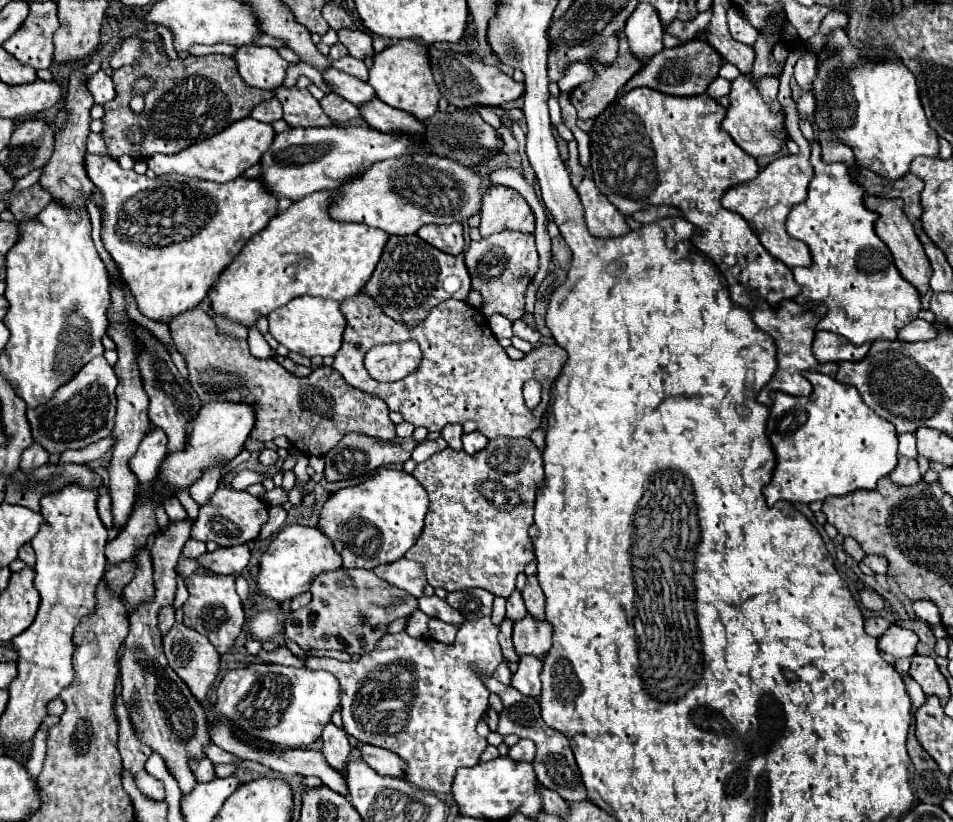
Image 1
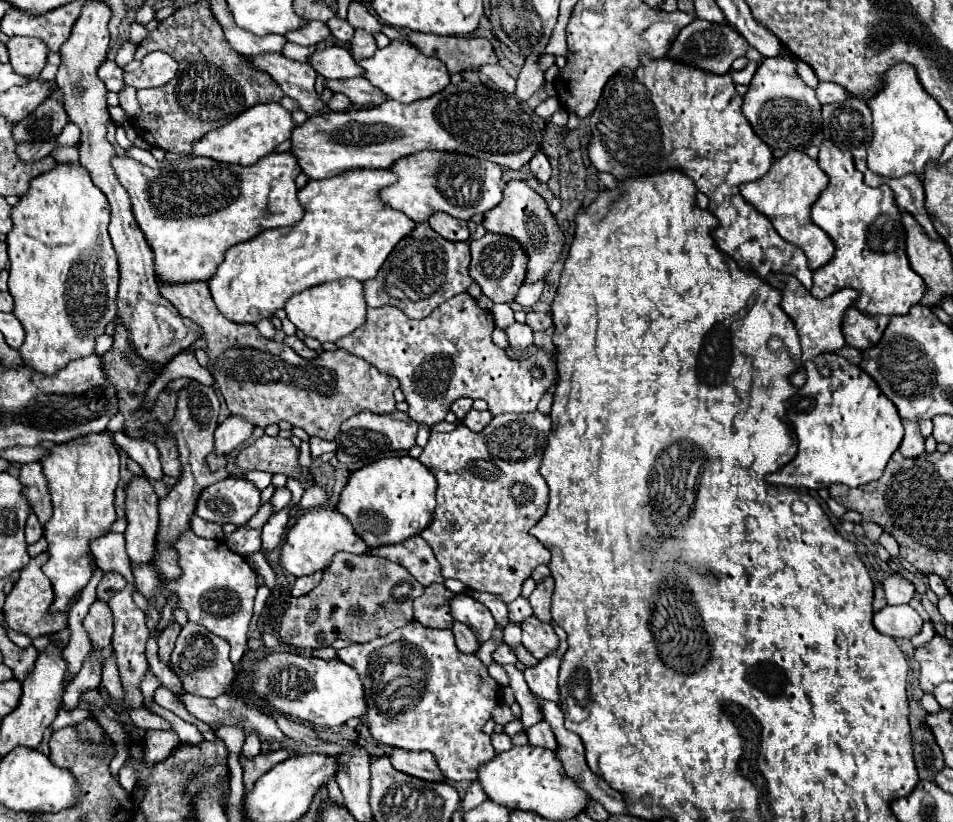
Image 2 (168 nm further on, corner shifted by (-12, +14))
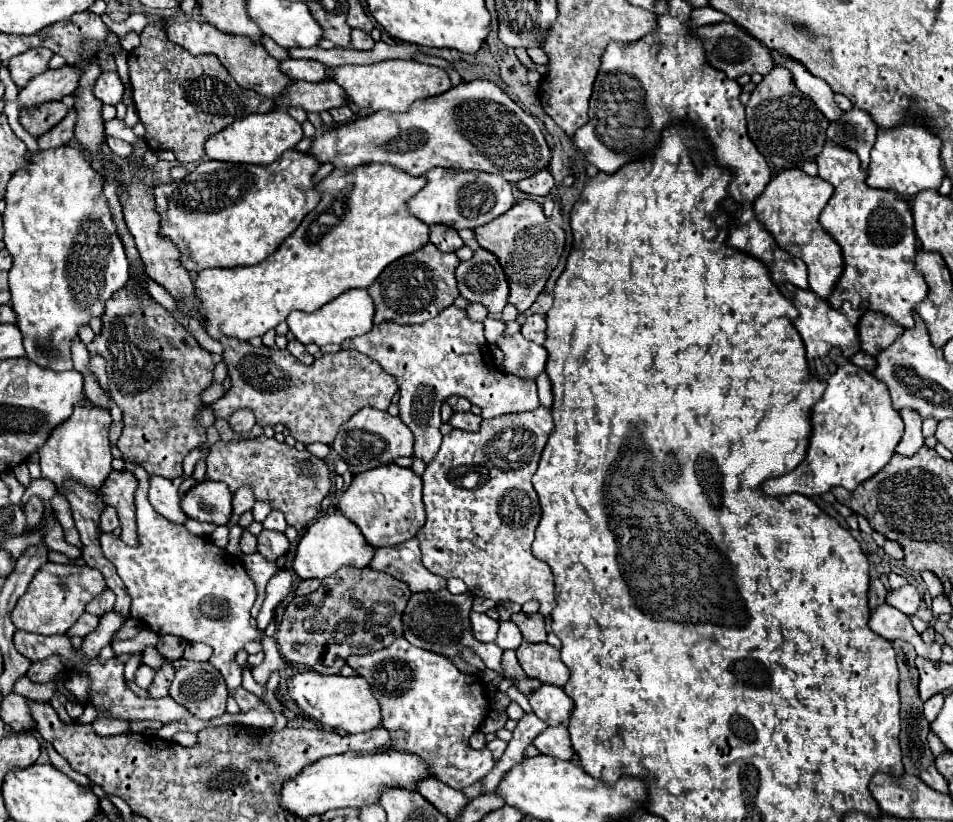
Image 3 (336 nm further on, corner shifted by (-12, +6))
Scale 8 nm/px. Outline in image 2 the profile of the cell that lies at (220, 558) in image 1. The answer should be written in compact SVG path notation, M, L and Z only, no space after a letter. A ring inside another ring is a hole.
M241 526L233 534L229 534L225 538L225 542L227 542L229 550L233 550L235 554L247 558L247 556L259 552L259 548L261 548L261 532L253 530L253 528L247 528L247 526Z

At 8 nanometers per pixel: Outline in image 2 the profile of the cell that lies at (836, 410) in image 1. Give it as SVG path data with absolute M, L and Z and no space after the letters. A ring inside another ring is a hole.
M823 354L823 358L831 374L821 376L815 362L807 362L805 386L787 400L787 420L795 428L799 452L781 470L765 476L769 484L819 490L839 482L857 488L881 478L891 454L903 440L903 424L897 408L879 392L879 386L867 372L837 354Z

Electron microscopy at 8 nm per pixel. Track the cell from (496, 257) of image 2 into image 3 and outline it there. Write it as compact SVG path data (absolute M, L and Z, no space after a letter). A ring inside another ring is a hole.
M477 248L471 260L457 268L457 284L463 298L481 302L491 314L501 312L509 298L509 284L499 260L485 248Z

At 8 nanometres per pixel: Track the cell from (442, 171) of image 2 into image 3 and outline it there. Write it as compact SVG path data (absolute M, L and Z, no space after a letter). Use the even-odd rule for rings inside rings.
M431 168L425 174L427 184L407 202L409 214L425 222L427 226L433 224L447 224L455 230L461 228L477 228L493 218L505 214L513 204L515 196L511 192L511 184L497 176L487 174L481 170L447 170L447 168Z

